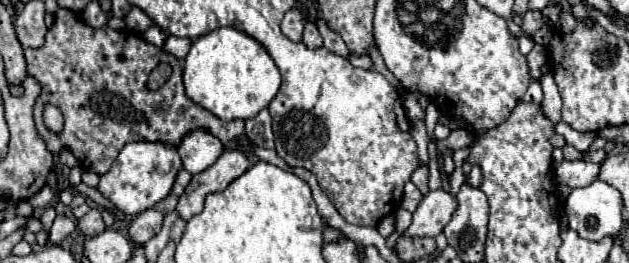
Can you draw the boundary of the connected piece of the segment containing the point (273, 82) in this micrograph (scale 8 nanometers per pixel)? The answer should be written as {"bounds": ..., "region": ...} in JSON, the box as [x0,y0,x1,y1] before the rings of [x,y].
{"bounds":[184,28,280,120],"region":[[[216,28],[192,42],[184,58],[184,90],[204,110],[220,120],[248,120],[266,108],[280,88],[280,72],[266,48],[236,28]]]}

